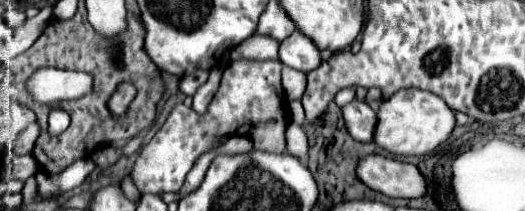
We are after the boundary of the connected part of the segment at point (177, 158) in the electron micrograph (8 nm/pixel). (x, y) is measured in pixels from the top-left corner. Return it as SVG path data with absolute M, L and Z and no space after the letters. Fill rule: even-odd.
M235 60L221 78L219 90L213 96L205 114L191 112L185 104L177 104L163 128L139 150L131 170L131 180L141 194L179 192L187 172L199 154L213 150L213 144L223 136L249 134L255 150L285 152L285 128L289 124L285 96L281 88L281 62L277 60Z

